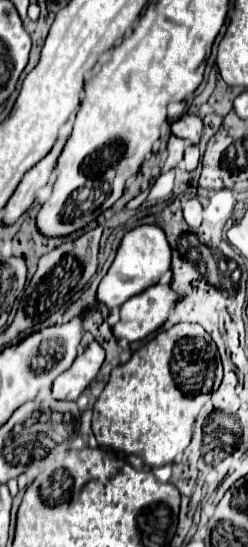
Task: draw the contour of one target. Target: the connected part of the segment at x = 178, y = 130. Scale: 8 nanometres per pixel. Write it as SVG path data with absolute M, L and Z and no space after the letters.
M185 114L177 122L171 124L171 132L177 138L183 138L187 144L199 144L201 132L203 132L203 122L195 114Z

